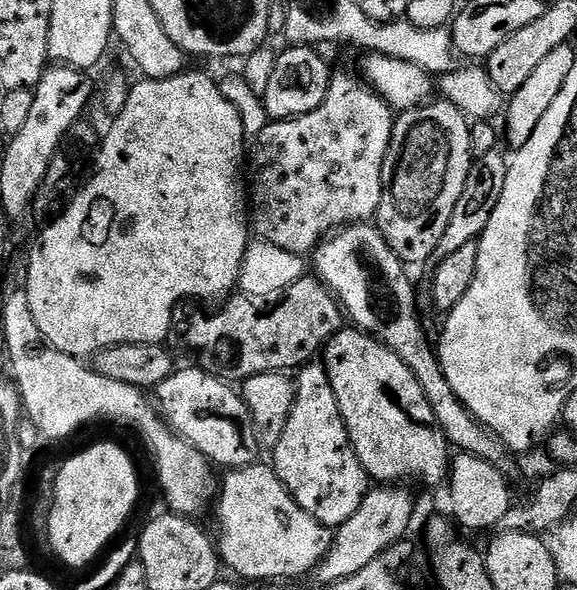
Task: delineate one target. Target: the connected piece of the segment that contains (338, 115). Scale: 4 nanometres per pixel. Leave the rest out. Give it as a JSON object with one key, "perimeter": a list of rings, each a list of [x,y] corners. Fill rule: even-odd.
{"perimeter":[[[334,74],[329,81],[327,97],[323,97],[323,105],[319,105],[319,109],[311,109],[311,113],[298,119],[269,121],[263,131],[252,140],[247,151],[247,195],[251,200],[251,227],[258,240],[305,257],[317,250],[322,239],[334,234],[338,229],[348,227],[351,223],[364,223],[376,216],[383,189],[383,161],[387,157],[391,141],[395,111],[368,83],[357,79],[351,75]]]}

